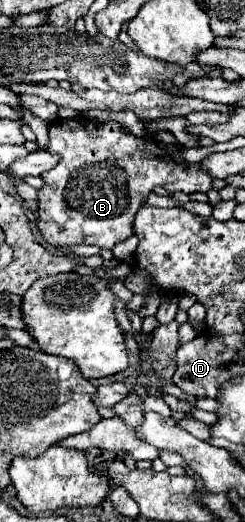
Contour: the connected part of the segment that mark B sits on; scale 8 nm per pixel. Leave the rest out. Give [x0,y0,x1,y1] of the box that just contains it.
[36,117,212,249]

